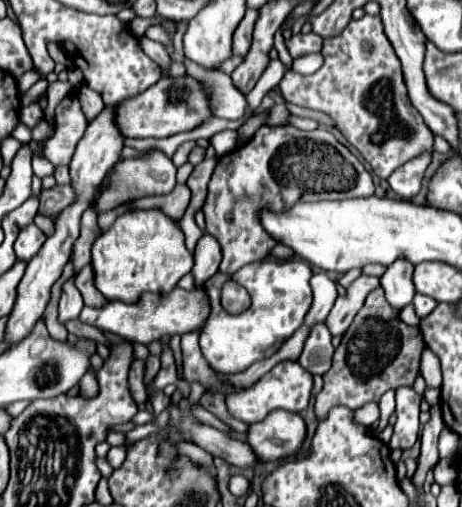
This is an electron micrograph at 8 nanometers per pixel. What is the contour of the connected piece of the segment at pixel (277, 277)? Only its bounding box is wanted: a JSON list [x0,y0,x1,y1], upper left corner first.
[199,258,313,374]

